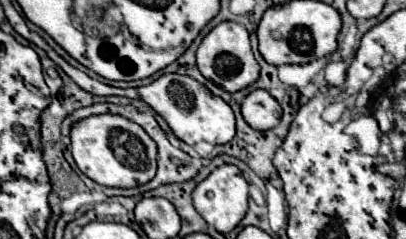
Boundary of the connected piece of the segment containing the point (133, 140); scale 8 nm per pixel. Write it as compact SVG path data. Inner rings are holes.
M94 115L78 121L72 131L72 155L78 169L104 187L138 187L154 179L158 149L152 137L122 115Z

